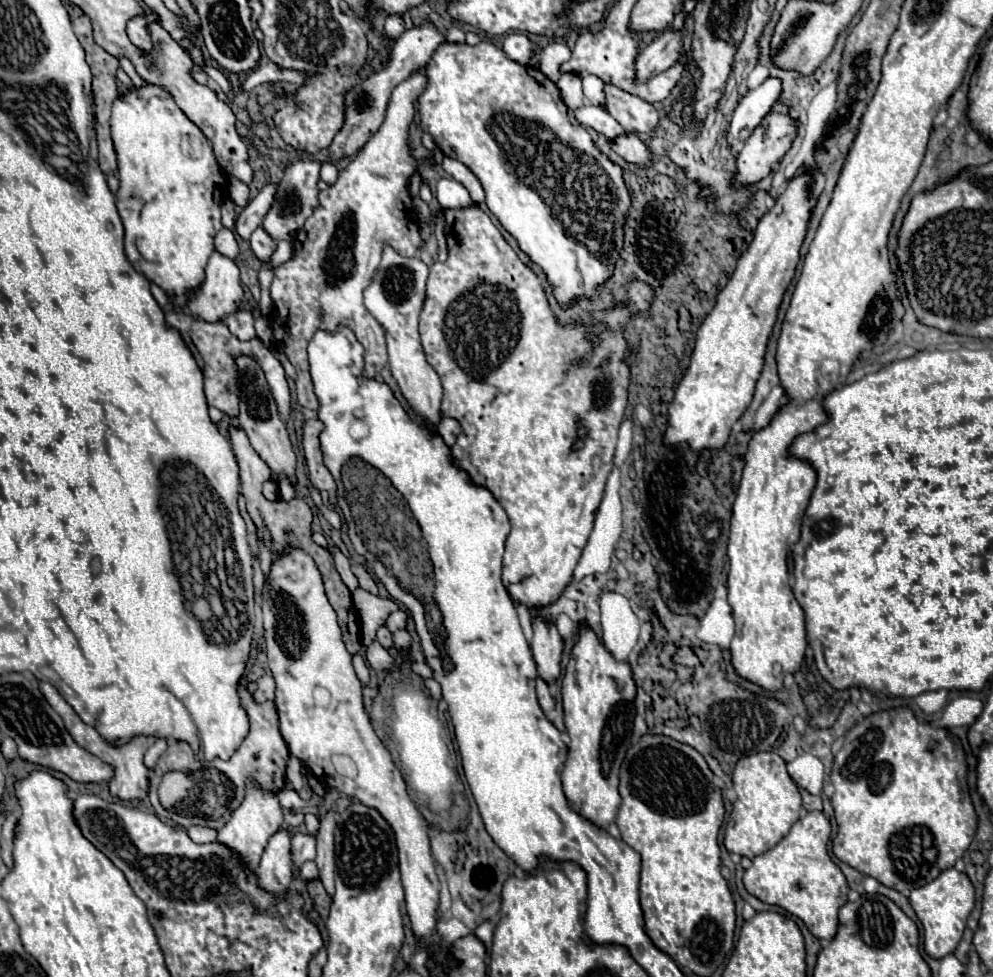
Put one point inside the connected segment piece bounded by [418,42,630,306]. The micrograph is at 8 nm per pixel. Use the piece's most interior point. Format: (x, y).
(562, 199)

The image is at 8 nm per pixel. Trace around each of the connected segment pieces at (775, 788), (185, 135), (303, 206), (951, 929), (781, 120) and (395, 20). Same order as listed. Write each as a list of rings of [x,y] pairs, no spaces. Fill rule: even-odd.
[[[758,752],[738,760],[732,774],[736,802],[730,814],[732,830],[726,830],[724,846],[746,858],[756,858],[774,848],[798,820],[802,798],[796,782],[786,772],[786,762],[776,752]]]
[[[146,84],[112,104],[112,140],[118,154],[118,212],[124,224],[124,252],[130,264],[158,284],[174,306],[186,306],[188,294],[204,282],[204,268],[214,252],[214,236],[222,228],[220,206],[228,198],[228,180],[202,130],[186,118],[160,86]]]
[[[316,156],[312,160],[298,160],[286,168],[282,180],[278,182],[276,200],[274,200],[274,204],[272,204],[272,208],[266,214],[264,224],[262,224],[262,228],[274,240],[292,240],[296,236],[296,232],[304,226],[306,218],[314,212],[314,206],[318,206],[316,182],[320,180],[320,164],[322,164],[322,158]]]
[[[948,868],[930,884],[912,890],[910,904],[924,926],[926,954],[932,958],[944,958],[946,954],[952,954],[958,942],[962,940],[966,920],[974,908],[974,886],[964,872],[958,872],[956,868]]]
[[[778,112],[766,114],[762,124],[752,132],[744,148],[740,150],[740,158],[736,158],[736,174],[732,178],[732,184],[736,188],[742,188],[742,186],[752,186],[762,178],[766,178],[772,172],[772,168],[782,160],[782,156],[790,150],[794,138],[796,138],[796,122],[788,114],[778,114]]]
[[[388,16],[384,22],[384,30],[382,30],[382,38],[384,40],[396,40],[400,34],[404,32],[404,20],[400,16]]]

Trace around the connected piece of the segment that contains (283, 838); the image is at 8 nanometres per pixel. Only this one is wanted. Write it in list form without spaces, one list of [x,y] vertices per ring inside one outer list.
[[[288,828],[276,830],[262,854],[258,866],[260,886],[274,894],[284,894],[292,882],[292,844]]]

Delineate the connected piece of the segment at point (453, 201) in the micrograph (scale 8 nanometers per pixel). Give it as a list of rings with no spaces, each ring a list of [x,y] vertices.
[[[442,178],[438,182],[436,196],[438,196],[440,206],[444,206],[444,208],[458,208],[458,206],[472,206],[474,204],[468,190],[452,178]]]

